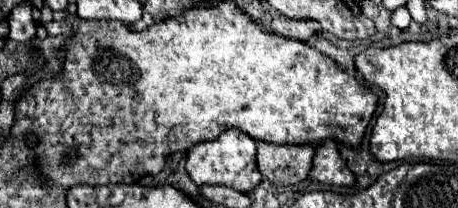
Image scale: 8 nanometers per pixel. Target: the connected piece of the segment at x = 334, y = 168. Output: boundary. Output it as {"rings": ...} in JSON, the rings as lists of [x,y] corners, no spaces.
{"rings":[[[323,141],[317,145],[309,177],[321,183],[329,183],[329,185],[353,185],[355,183],[355,175],[347,169],[347,165],[343,171],[343,159],[333,141]]]}

